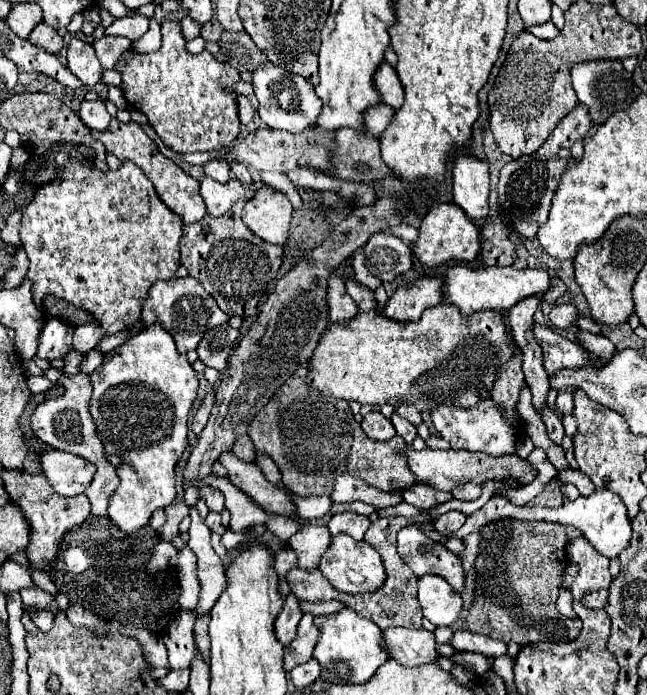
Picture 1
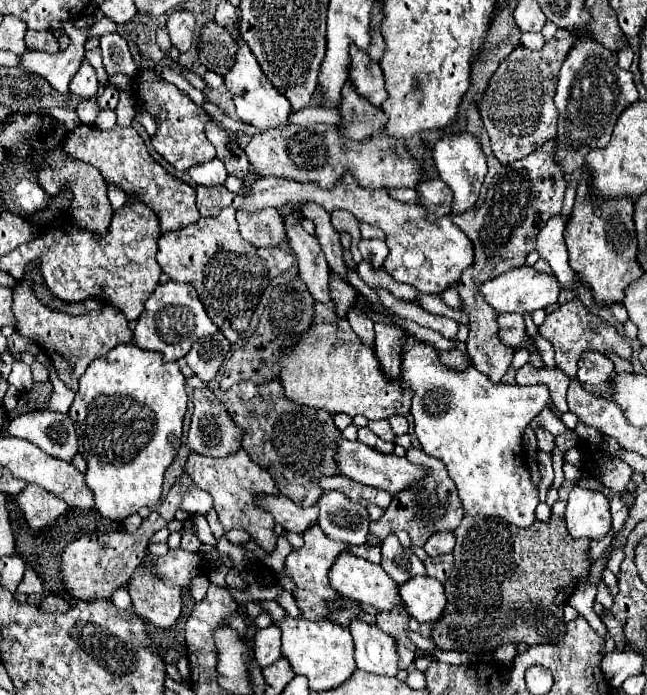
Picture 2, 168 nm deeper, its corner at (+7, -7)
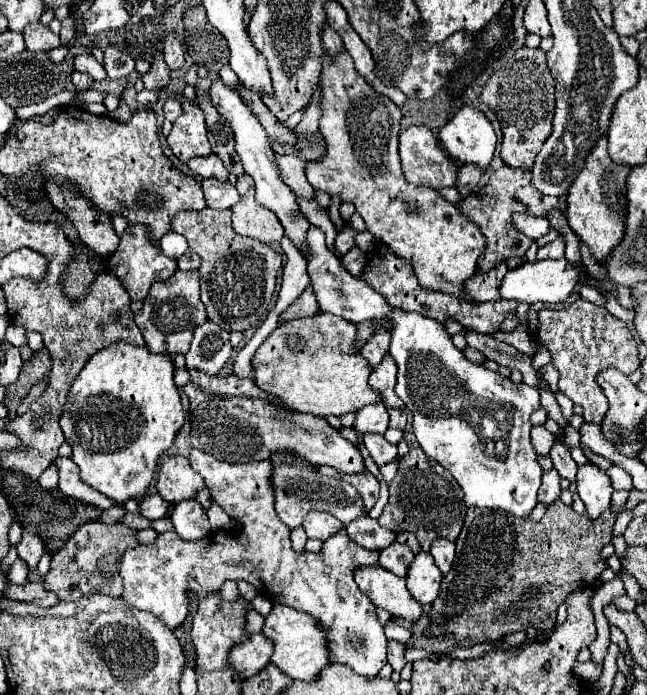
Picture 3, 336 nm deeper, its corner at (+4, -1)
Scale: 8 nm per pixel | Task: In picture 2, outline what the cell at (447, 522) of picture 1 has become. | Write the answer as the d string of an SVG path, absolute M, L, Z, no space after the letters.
M442 531L442 533L436 533L436 535L432 535L428 541L426 541L426 545L424 545L424 549L426 549L426 553L430 555L430 557L438 557L438 555L444 555L444 553L450 553L452 549L454 549L454 533L452 531Z

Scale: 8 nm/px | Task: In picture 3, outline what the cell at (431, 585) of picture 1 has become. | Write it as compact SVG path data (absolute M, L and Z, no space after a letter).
M419 551L413 559L413 563L409 565L405 579L407 579L409 593L421 605L425 605L425 603L433 603L437 599L443 575L439 573L437 565L433 563L433 557L425 551Z

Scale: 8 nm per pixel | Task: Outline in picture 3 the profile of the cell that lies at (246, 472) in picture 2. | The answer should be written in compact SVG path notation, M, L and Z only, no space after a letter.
M193 449L189 455L191 467L205 479L205 485L209 487L213 502L220 505L230 518L237 520L243 529L235 533L221 533L215 537L203 537L199 541L183 541L175 531L159 533L157 539L149 545L137 545L133 549L127 549L121 561L121 577L123 577L123 599L141 611L153 613L157 619L161 619L169 629L179 627L189 611L189 593L195 593L199 597L207 597L211 593L217 593L221 585L227 579L233 581L249 581L261 595L271 597L271 601L287 607L295 607L297 611L305 611L313 615L325 629L327 629L327 645L331 645L331 663L349 665L355 673L361 673L365 677L375 677L377 671L387 663L387 637L383 633L383 625L379 623L375 615L375 605L359 591L353 571L363 565L377 565L379 553L367 551L353 543L345 531L333 535L325 541L323 549L319 553L297 553L293 551L289 543L289 529L279 521L275 509L273 509L273 491L271 491L271 463L269 461L257 461L257 463L245 463L245 465L231 465L225 461L217 461L215 457Z

